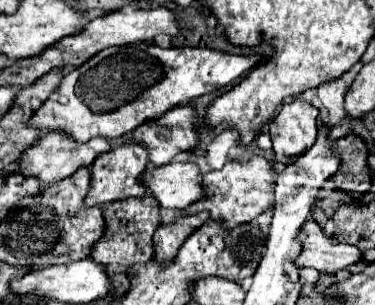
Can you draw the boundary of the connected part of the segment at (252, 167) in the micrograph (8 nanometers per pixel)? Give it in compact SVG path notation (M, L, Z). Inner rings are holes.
M253 156L253 160L249 160L245 164L227 162L221 170L207 172L203 176L203 190L207 190L207 198L201 198L201 202L191 204L183 212L177 212L177 216L207 210L211 220L223 222L225 228L235 228L239 224L245 224L245 222L257 218L265 208L273 206L275 178L277 178L277 170L263 156Z

